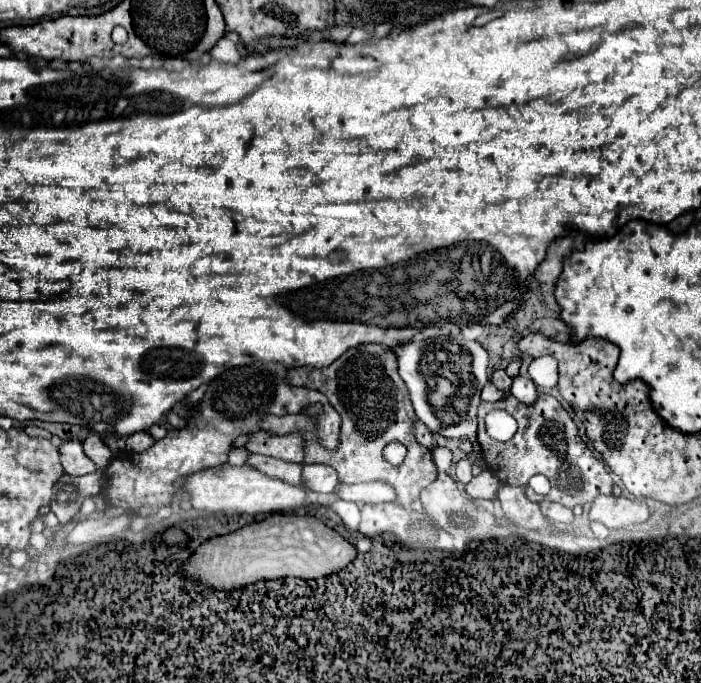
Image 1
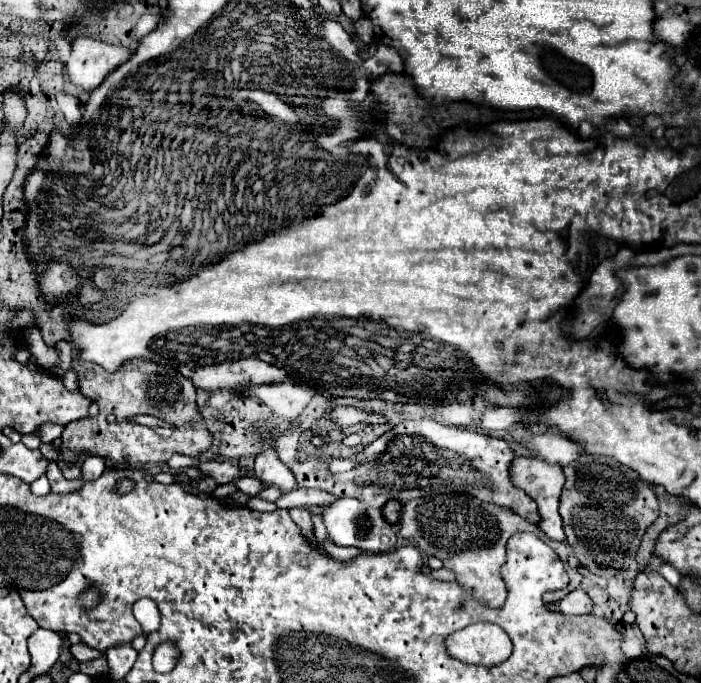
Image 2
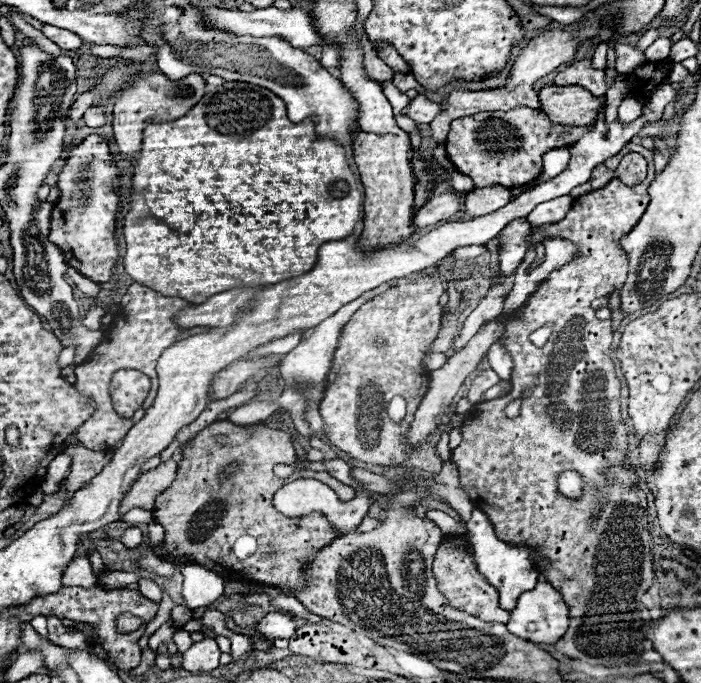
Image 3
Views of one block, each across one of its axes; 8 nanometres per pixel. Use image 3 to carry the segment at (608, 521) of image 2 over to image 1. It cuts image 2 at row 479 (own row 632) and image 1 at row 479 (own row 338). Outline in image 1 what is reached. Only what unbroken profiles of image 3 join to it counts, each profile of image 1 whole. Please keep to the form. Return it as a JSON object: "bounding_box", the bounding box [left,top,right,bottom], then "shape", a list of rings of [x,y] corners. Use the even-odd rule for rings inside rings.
{"bounding_box":[478,394,614,508],"shape":[[[540,394],[540,402],[536,402],[536,406],[520,406],[520,402],[516,402],[516,398],[510,398],[510,396],[508,400],[496,402],[496,404],[480,402],[478,442],[488,462],[488,470],[496,474],[496,478],[500,478],[504,484],[522,486],[526,492],[526,498],[532,502],[540,502],[548,498],[566,508],[574,508],[574,506],[584,506],[594,502],[594,498],[600,494],[612,494],[614,482],[606,466],[592,456],[592,452],[586,448],[586,444],[578,436],[578,428],[574,420],[570,418],[570,414],[558,404],[556,398],[548,394]],[[498,408],[506,410],[518,422],[518,432],[508,442],[492,440],[484,428],[484,416],[490,410],[498,410]],[[536,474],[544,474],[552,484],[552,490],[546,496],[538,496],[528,486],[528,480]]]}

